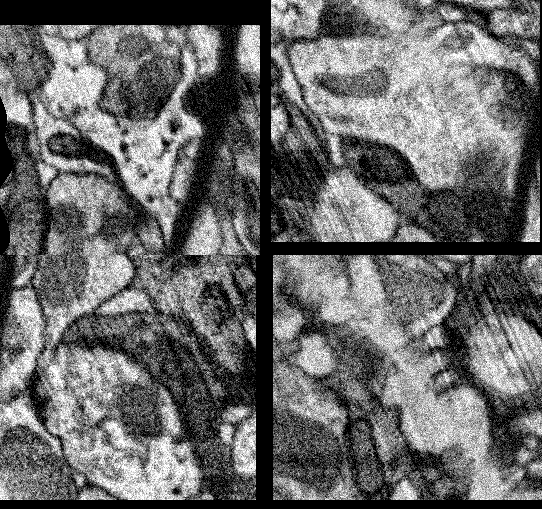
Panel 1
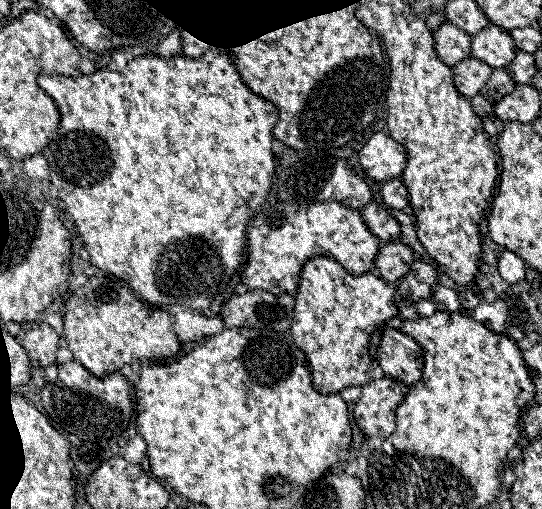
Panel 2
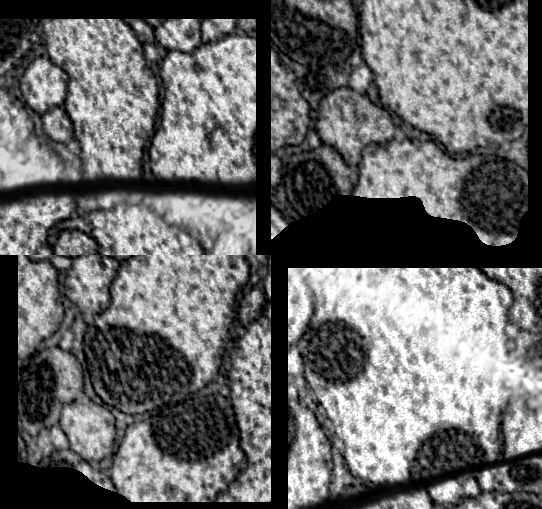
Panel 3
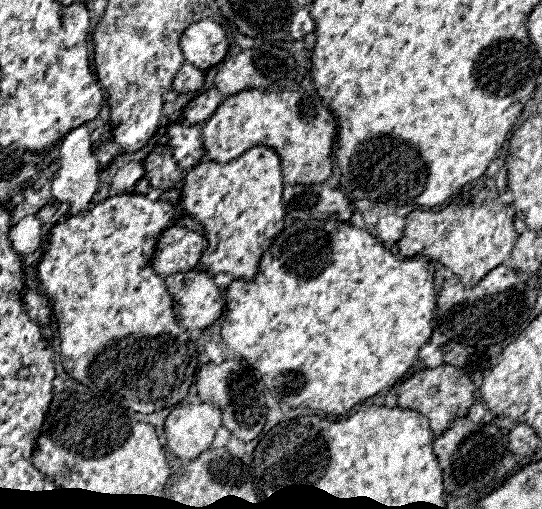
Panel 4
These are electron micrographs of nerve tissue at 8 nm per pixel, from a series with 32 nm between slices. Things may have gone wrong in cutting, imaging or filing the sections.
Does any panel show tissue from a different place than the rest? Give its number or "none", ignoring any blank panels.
1

